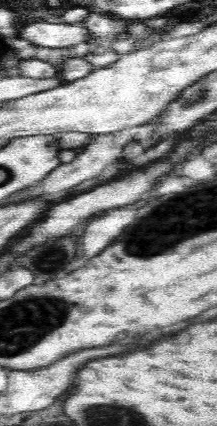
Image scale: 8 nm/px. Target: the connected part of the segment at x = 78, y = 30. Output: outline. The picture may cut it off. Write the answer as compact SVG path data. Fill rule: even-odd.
M22 22L18 29L18 37L24 41L30 41L38 47L70 47L76 43L88 41L88 31L82 23L26 23Z

